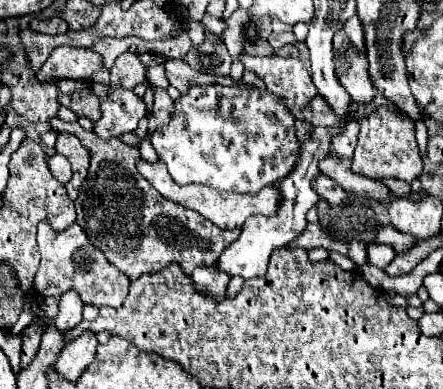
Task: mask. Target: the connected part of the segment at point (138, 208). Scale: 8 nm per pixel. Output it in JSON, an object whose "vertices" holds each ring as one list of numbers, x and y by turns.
{"vertices":[[57,117,57,121,51,121,51,127,77,135,91,153,89,175,79,187,75,201,77,223,87,233,91,245,103,251,107,261,129,281,145,273,157,273,171,261,177,261,187,275,197,267,213,267,221,253,239,237,241,229,217,229,217,225,205,221,197,211,161,197,137,169,141,161,139,147,125,145,119,137,101,139,97,133,81,129,77,121,65,123]]}

